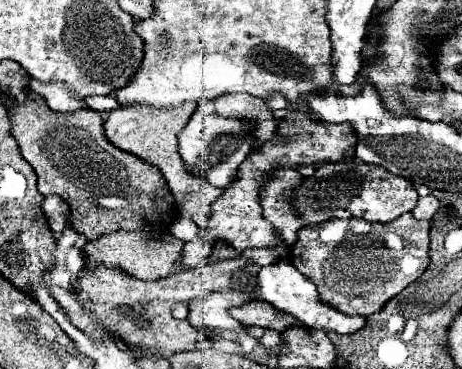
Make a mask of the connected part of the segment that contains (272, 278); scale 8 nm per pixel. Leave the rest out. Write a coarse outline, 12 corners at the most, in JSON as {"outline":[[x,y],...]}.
{"outline":[[287,260],[263,266],[251,294],[303,326],[353,334],[363,316],[321,302]]}

